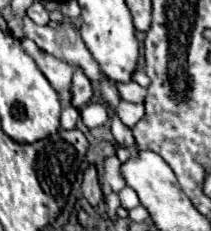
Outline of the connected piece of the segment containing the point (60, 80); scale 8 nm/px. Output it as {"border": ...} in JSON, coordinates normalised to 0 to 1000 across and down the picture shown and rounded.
{"border":[[[104,165],[95,199],[123,234],[142,234],[161,251],[161,268],[199,303],[199,320],[246,364],[246,381],[284,407],[294,459],[332,459],[332,355],[341,355],[341,320],[351,320],[355,294],[313,277],[303,260],[275,260],[275,251],[218,234],[142,165]]]}

